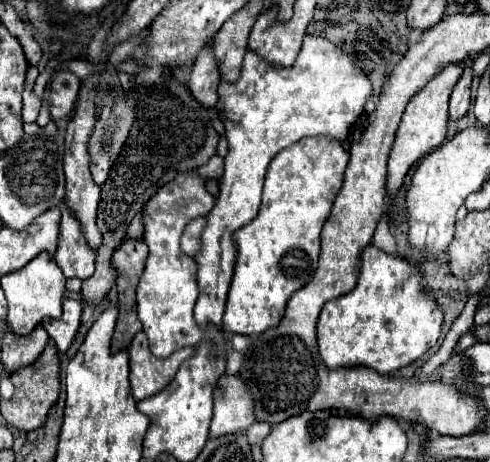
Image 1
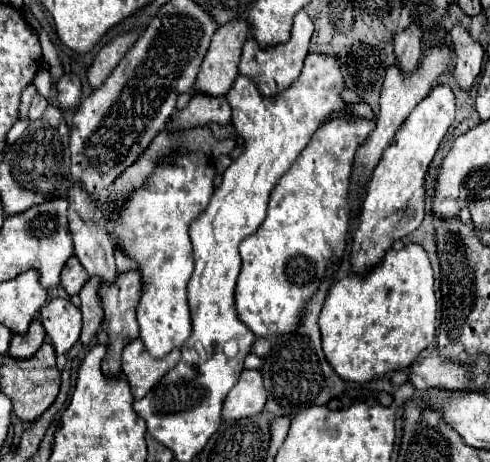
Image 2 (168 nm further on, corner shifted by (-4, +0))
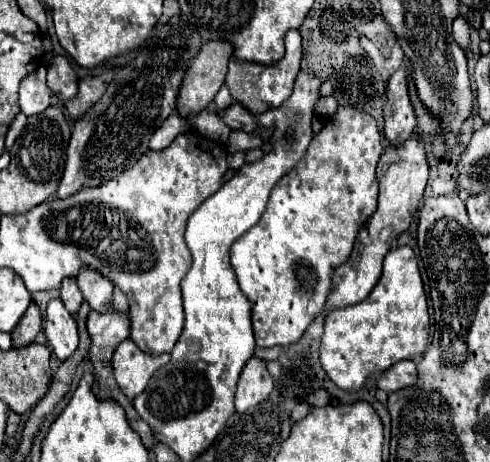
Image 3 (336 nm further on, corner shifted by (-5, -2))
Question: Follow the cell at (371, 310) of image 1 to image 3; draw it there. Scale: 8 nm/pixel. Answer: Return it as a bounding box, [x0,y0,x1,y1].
[320,246,430,392]

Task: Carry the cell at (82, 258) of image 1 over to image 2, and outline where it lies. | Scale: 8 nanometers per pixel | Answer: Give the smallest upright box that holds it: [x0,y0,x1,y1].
[61,256,89,296]

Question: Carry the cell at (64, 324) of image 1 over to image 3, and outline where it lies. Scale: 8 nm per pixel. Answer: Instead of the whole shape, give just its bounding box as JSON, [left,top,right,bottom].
[44,300,78,360]

